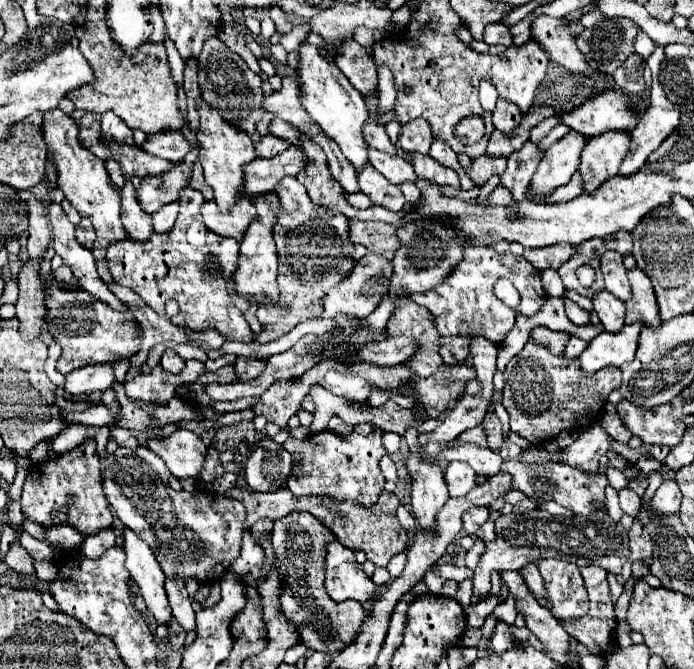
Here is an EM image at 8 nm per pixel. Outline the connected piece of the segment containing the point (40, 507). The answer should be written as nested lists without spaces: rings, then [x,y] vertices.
[[[84,439],[76,449],[58,455],[56,461],[42,461],[32,465],[22,491],[22,513],[40,525],[50,525],[50,515],[54,509],[65,506],[72,497],[68,509],[68,523],[74,525],[84,535],[94,535],[102,527],[112,525],[112,511],[102,493],[100,459],[94,439]]]

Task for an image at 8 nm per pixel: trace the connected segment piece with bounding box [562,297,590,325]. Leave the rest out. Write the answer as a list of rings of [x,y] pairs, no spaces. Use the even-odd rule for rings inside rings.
[[[562,297],[562,301],[564,301],[564,307],[566,307],[566,317],[568,317],[574,325],[588,325],[588,323],[590,323],[590,313],[588,313],[588,311],[580,309],[576,303],[572,303],[572,301],[566,299],[566,297]]]

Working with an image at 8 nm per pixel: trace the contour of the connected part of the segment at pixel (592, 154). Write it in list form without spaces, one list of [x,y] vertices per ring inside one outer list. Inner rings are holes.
[[[608,131],[592,137],[580,155],[580,175],[586,193],[592,193],[606,179],[618,175],[618,165],[630,149],[630,135],[624,131]]]

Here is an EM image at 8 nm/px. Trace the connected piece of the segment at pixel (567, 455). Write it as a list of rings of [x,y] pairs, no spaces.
[[[596,423],[590,429],[582,429],[578,439],[562,451],[562,459],[566,465],[582,467],[584,471],[598,469],[600,457],[610,449],[612,437]]]

